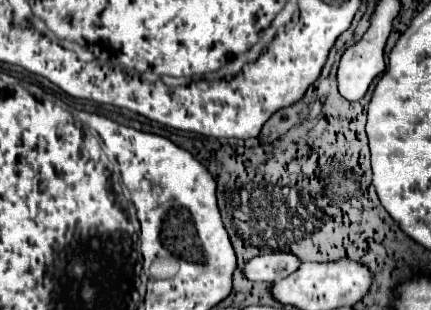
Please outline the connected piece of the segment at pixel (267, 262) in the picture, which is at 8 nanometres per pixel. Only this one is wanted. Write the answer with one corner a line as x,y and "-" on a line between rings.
264,254
246,262
244,278
252,282
278,282
300,266
294,254

